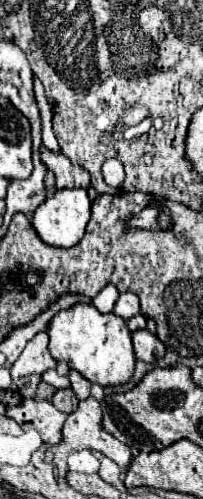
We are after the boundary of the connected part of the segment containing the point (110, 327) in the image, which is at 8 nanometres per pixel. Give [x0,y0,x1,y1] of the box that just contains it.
[49,304,135,386]

